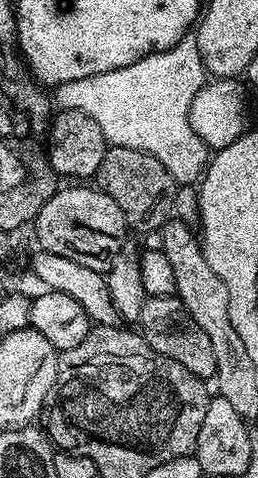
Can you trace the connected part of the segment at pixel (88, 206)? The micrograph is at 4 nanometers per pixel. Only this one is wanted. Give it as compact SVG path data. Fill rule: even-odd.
M97 186L59 187L44 202L33 221L32 229L38 235L37 247L44 252L60 254L60 258L72 258L88 270L106 273L112 266L116 254L127 243L128 225L120 206Z

